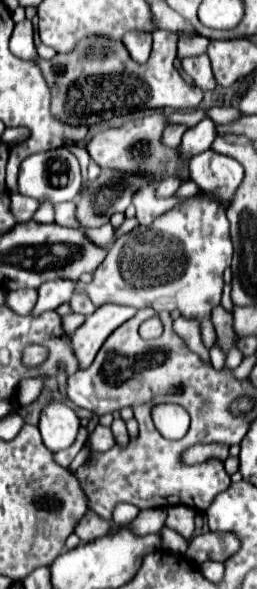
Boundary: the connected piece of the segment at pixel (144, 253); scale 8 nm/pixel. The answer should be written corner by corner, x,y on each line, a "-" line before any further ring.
186,199
182,205
158,217
150,227
138,227
114,241
110,247
114,261
104,261
94,273
92,283
76,283
74,293
86,293
100,307
104,303
130,305
136,309
154,307
154,311
178,309
188,319
202,323
202,341
210,349
216,341
210,323
210,311
222,297
222,273
232,261
232,241
228,219
222,205
202,199

